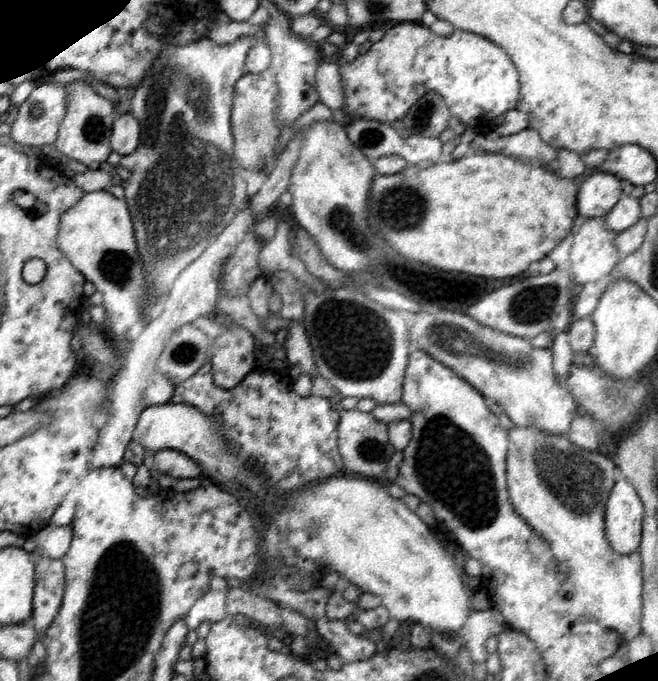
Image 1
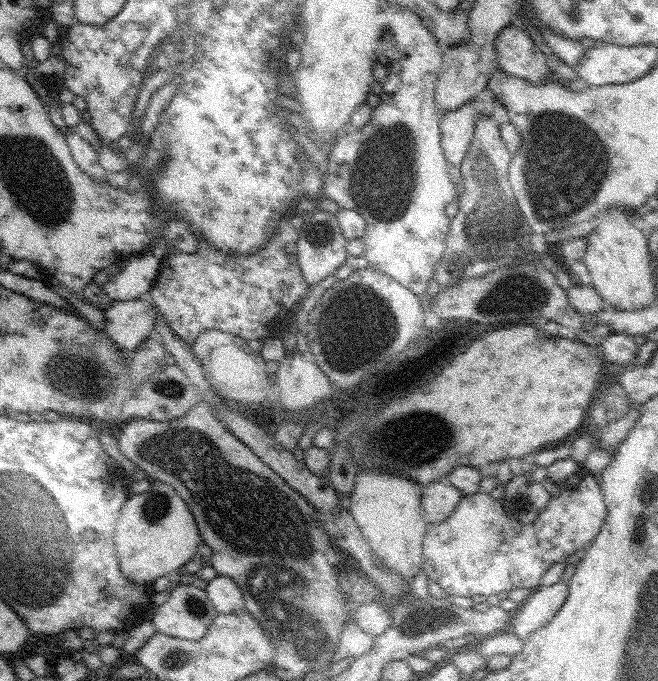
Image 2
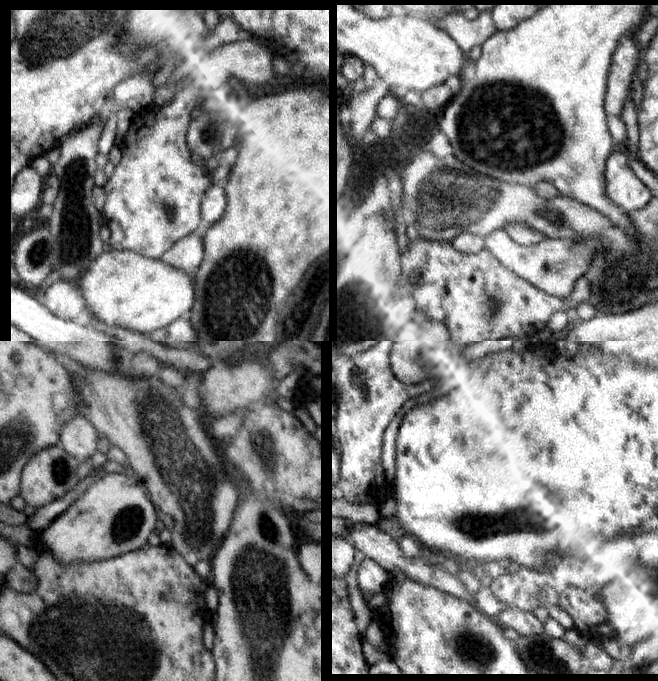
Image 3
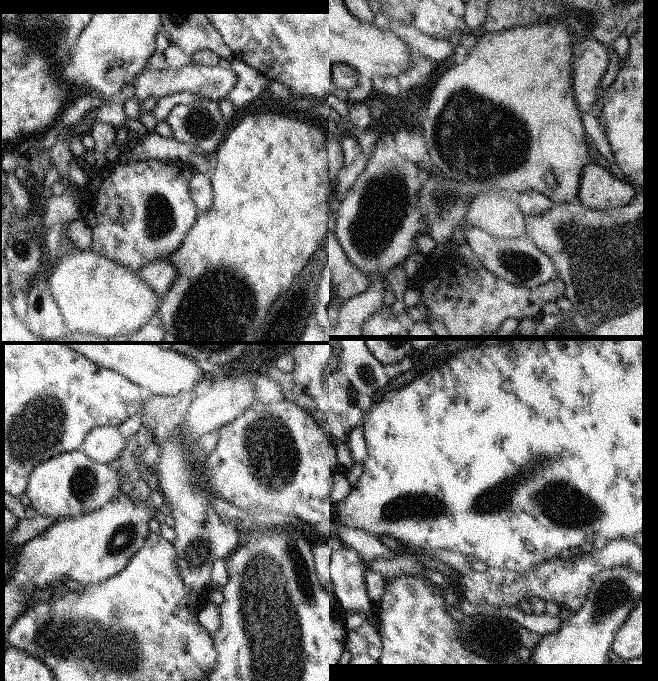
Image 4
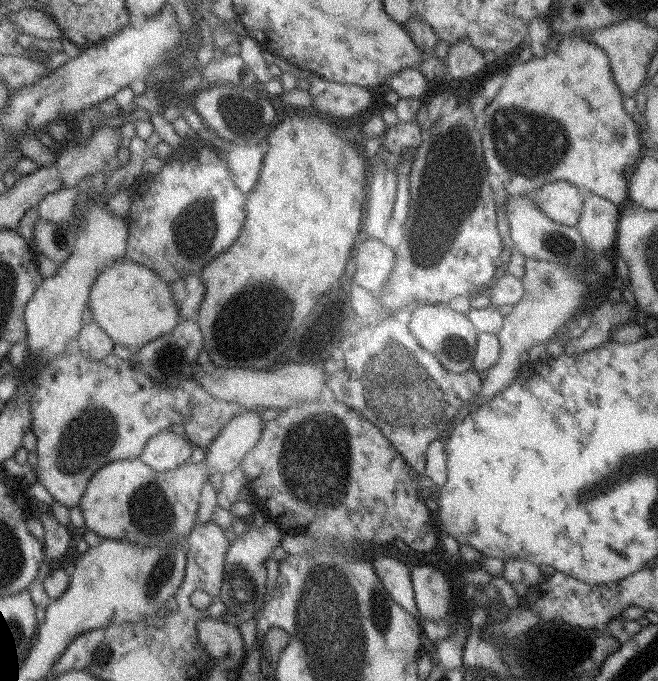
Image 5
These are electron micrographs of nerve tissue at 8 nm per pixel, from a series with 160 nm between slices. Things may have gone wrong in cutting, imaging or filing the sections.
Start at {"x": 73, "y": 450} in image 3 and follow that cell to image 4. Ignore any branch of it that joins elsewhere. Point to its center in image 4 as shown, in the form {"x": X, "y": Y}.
{"x": 104, "y": 446}

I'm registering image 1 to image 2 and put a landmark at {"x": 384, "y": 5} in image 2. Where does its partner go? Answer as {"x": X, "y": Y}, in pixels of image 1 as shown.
{"x": 514, "y": 619}

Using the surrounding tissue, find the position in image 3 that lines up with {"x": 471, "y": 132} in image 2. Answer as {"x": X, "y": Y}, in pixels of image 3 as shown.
{"x": 546, "y": 217}

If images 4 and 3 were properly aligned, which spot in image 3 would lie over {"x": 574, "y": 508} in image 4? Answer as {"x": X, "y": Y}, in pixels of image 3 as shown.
{"x": 584, "y": 513}

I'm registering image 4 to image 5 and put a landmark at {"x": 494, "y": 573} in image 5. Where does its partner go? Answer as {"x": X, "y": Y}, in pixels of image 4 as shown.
{"x": 417, "y": 563}

